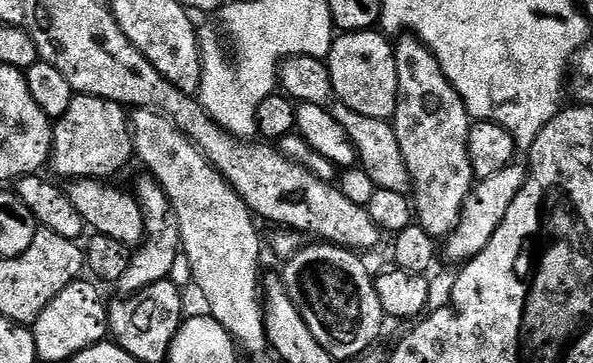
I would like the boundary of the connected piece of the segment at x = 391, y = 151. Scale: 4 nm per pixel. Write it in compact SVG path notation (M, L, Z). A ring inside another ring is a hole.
M302 55L285 60L279 68L279 87L297 103L310 103L319 105L319 109L327 109L331 117L335 117L335 121L343 125L351 145L355 147L360 170L372 181L374 188L391 189L404 195L412 192L411 173L407 173L407 161L403 161L403 149L399 149L399 137L395 137L392 122L388 119L363 117L363 113L353 111L346 103L340 102L333 88L326 60Z

